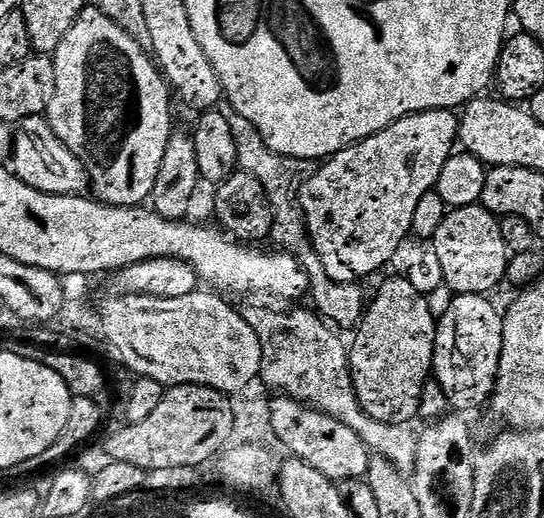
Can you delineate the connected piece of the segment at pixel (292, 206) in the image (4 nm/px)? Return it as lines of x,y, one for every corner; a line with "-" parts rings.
226,104
220,110
231,128
232,140
235,141
236,152
238,153
237,165
246,170
260,184
264,184
264,192
270,197
270,203
274,209
274,228
277,237
282,237
282,242
287,251
297,258
307,276
310,278
310,294
314,298
313,305
317,313
325,318
327,323
335,327
343,326
344,329
353,331
358,323
362,321
364,313
364,301
362,302
362,286
353,282
337,282
324,272
324,264
320,264
320,256
314,251
314,245
306,233
306,224
302,216
302,211
296,205
296,181
294,177
298,174
298,169
303,169
304,163
298,158
280,156
268,148
268,144
260,136
260,132
252,124
252,120
244,120
240,112
233,110

